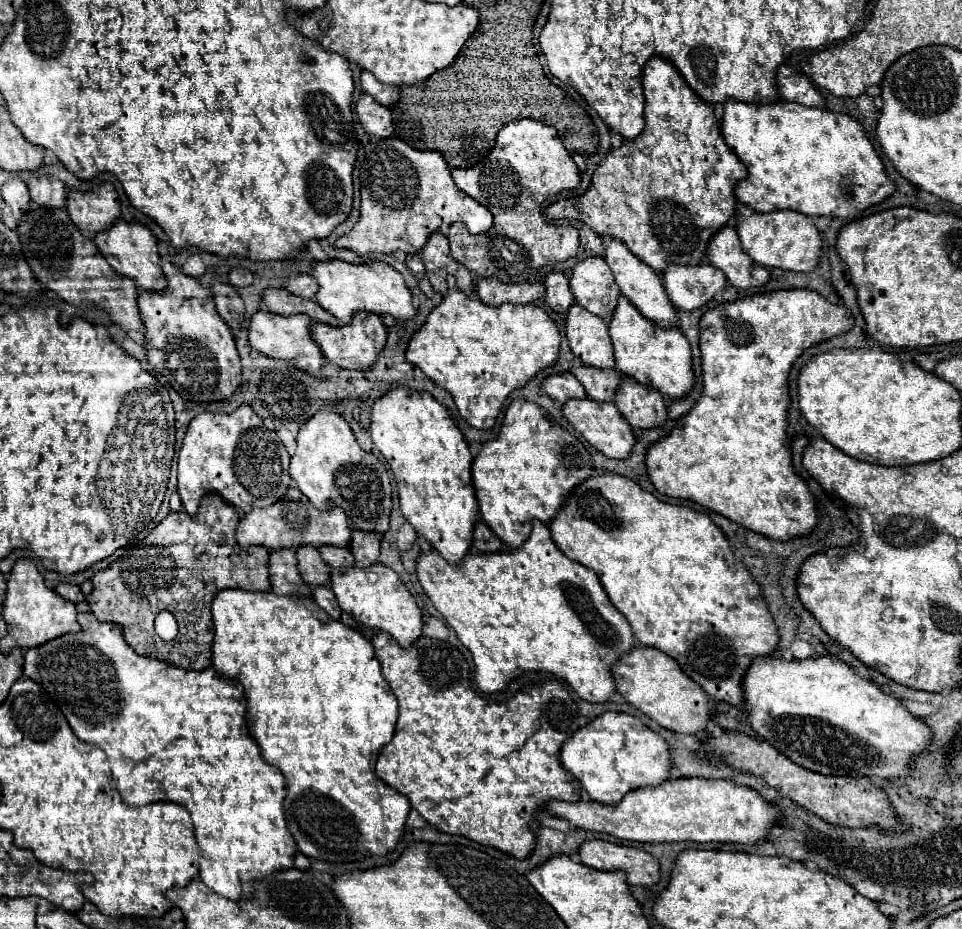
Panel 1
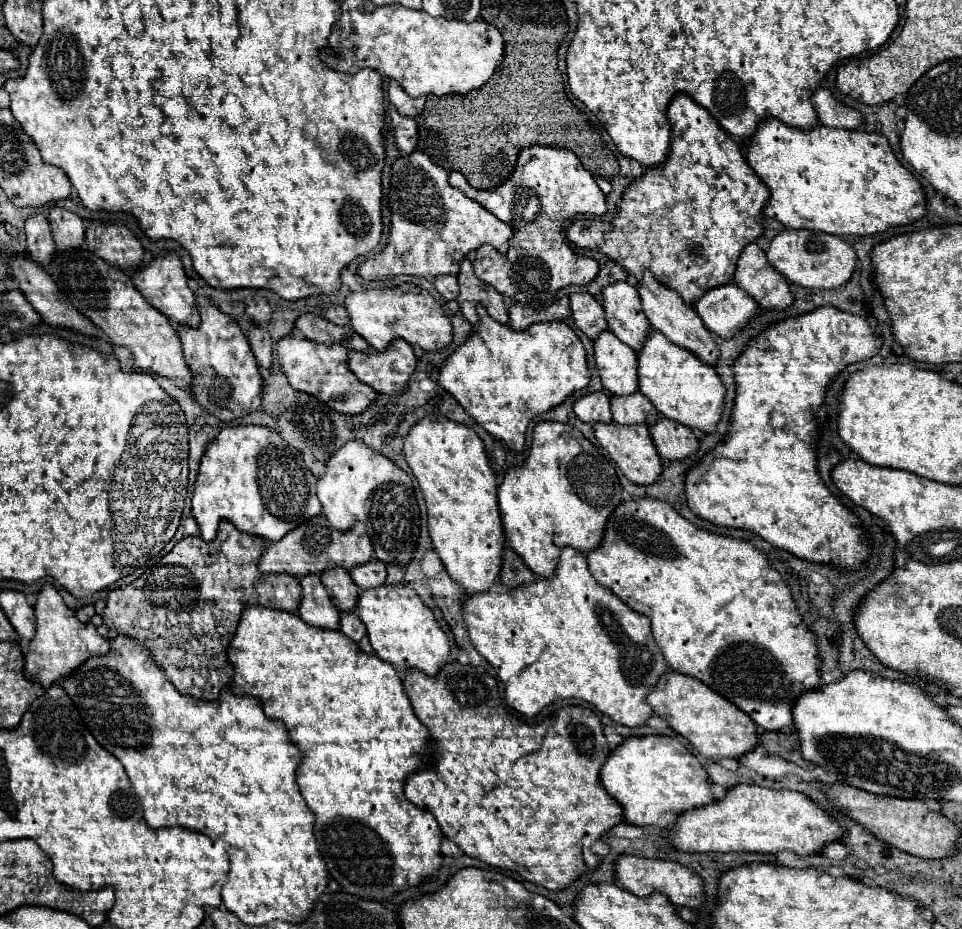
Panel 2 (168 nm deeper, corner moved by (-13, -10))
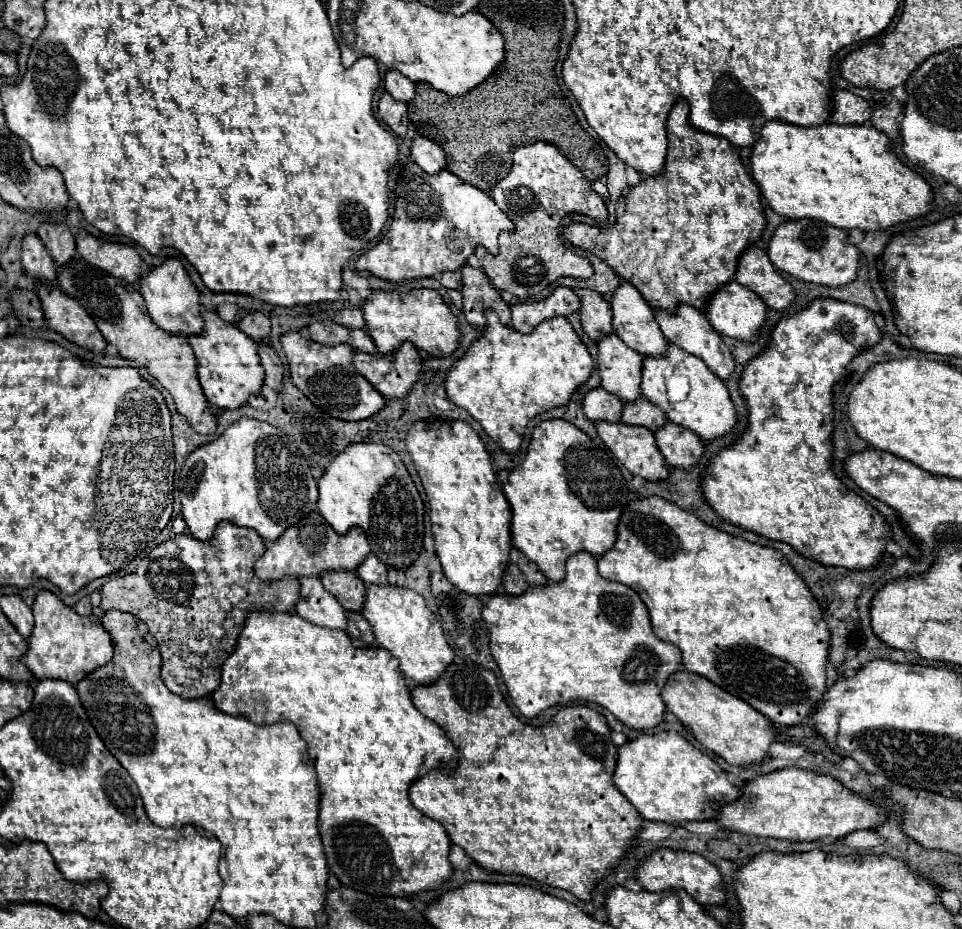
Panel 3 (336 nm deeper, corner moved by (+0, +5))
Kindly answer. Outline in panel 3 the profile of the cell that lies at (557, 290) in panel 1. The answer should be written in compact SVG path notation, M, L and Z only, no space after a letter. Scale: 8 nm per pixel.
M574 290L574 292L580 296L580 302L582 302L580 316L582 316L584 332L590 338L594 338L594 342L612 334L614 328L612 328L610 302L592 290Z

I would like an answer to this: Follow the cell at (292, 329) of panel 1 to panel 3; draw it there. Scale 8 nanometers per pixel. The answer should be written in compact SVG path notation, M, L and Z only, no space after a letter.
M288 332L282 336L282 348L290 366L290 380L294 382L294 386L312 404L328 412L332 418L348 420L348 422L366 420L384 408L384 398L352 366L354 350L348 348L346 344L328 348L324 344L316 344L314 340L306 340L300 332Z

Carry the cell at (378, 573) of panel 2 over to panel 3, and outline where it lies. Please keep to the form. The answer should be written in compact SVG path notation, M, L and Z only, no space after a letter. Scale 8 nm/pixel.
M368 556L368 560L364 560L364 564L360 566L360 570L356 572L366 584L386 584L388 582L388 568L384 568L384 564L380 564L380 560L376 560L376 556Z

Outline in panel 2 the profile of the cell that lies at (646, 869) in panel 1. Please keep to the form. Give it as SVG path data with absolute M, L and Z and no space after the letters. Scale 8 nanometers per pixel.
M619 855L615 859L615 881L617 881L617 885L625 887L627 891L631 891L639 897L645 897L645 895L651 895L653 891L659 891L669 899L669 903L681 905L681 907L691 907L691 909L697 909L705 897L701 879L691 869L687 869L675 861Z

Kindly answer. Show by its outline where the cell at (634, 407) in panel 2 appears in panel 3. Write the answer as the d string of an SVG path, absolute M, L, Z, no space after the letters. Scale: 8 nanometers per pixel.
M640 396L636 402L628 402L624 404L624 412L622 412L622 422L624 424L636 424L636 426L644 426L652 432L656 432L658 428L662 428L668 420L664 416L664 412L660 412L660 408L656 408L648 398Z

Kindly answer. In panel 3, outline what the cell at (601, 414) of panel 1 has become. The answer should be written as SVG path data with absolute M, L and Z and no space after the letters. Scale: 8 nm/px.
M598 422L598 436L612 450L612 454L634 474L650 482L668 478L668 466L656 446L656 438L646 428L632 428L628 424Z

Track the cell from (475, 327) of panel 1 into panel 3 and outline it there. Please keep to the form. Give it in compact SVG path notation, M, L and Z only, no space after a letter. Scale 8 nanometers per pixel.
M488 312L488 328L484 334L470 346L470 350L454 364L452 370L446 374L446 392L448 398L470 412L474 420L480 422L484 432L506 452L514 454L522 446L524 430L528 422L552 408L566 406L570 402L570 396L576 388L580 388L592 374L594 360L586 346L582 344L580 336L574 332L570 322L564 316L556 316L550 320L540 322L532 334L520 334L514 328L504 326L496 312Z

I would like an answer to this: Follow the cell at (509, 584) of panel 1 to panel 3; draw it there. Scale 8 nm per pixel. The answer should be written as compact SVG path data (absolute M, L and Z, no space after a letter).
M578 552L574 554L568 562L566 562L566 578L556 584L556 582L548 582L546 586L536 586L536 588L530 588L526 594L522 596L508 596L508 594L496 594L490 598L490 602L482 608L482 616L484 616L484 622L488 624L488 634L490 634L490 650L492 650L492 656L500 668L500 674L504 678L504 684L508 688L508 694L510 698L514 700L514 704L518 706L518 710L526 716L526 718L536 718L540 716L540 712L544 712L546 708L554 706L554 704L560 704L560 702L570 702L570 700L586 700L586 702L594 702L594 704L600 704L602 708L610 710L624 726L628 728L636 728L636 730L646 730L646 728L654 728L658 724L664 722L664 716L668 712L664 700L662 700L662 688L664 684L668 682L668 678L672 676L672 672L676 674L682 666L682 654L676 646L660 640L654 630L652 630L652 624L650 624L650 614L648 614L648 608L642 604L642 598L638 596L636 590L628 588L626 584L620 584L620 582L610 582L606 578L602 578L598 574L598 566L596 566L596 558L588 552Z

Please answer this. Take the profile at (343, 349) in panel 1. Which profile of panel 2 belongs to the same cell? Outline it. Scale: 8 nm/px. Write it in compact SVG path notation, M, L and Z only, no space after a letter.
M395 339L385 351L349 351L349 369L359 381L373 387L377 393L397 395L405 389L405 383L415 371L415 353L413 347Z

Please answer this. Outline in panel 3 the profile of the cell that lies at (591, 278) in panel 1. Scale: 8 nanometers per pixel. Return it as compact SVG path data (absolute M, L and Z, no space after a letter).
M620 282L620 286L616 288L616 292L610 298L610 306L614 312L614 334L622 338L622 342L626 346L630 346L632 350L636 350L642 356L664 356L666 348L668 348L668 340L664 338L652 308L648 306L648 302L642 298L642 294L626 282Z

